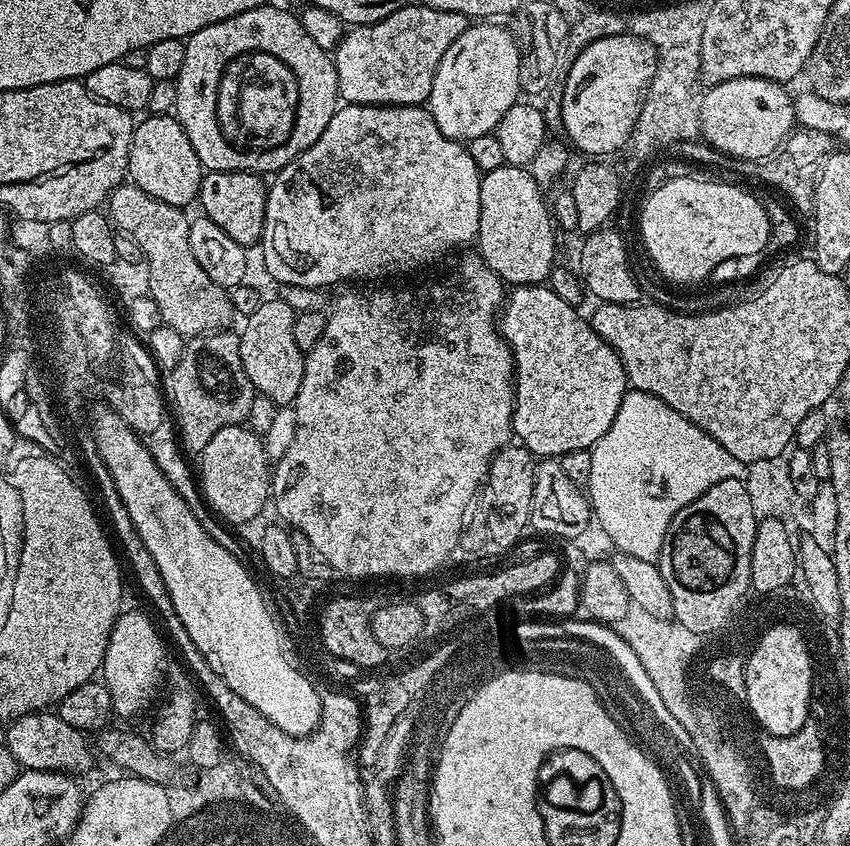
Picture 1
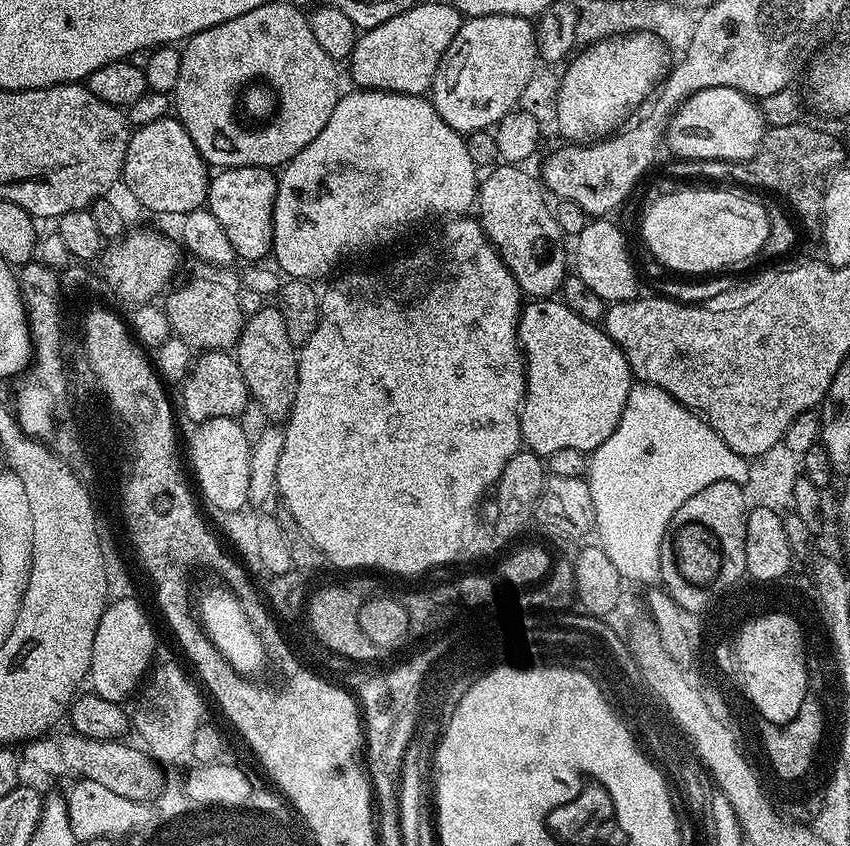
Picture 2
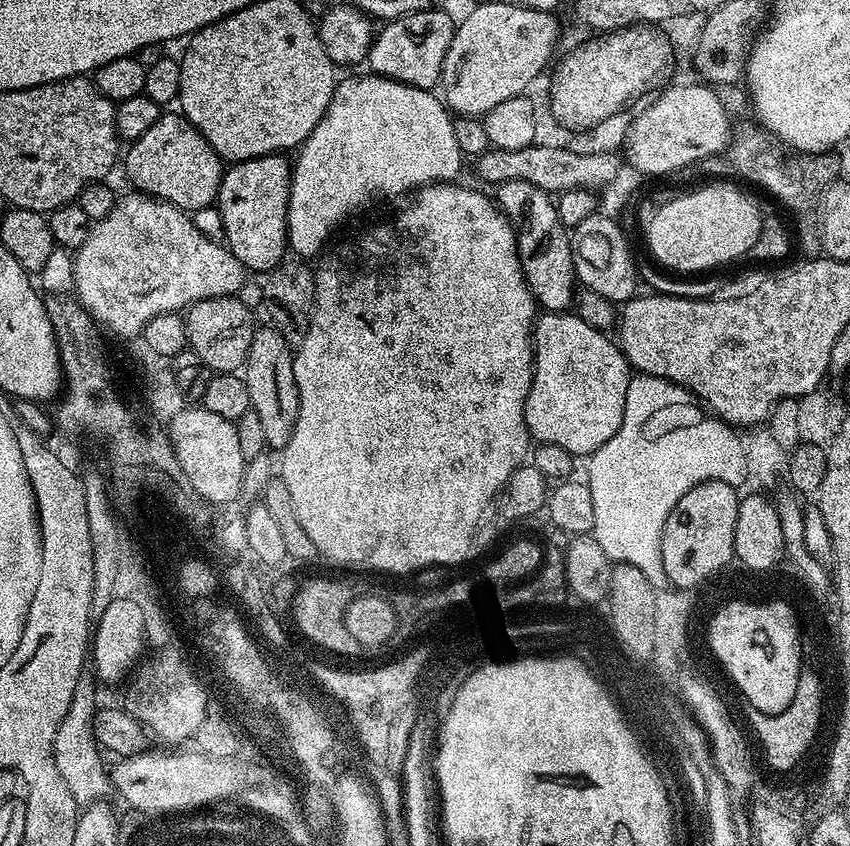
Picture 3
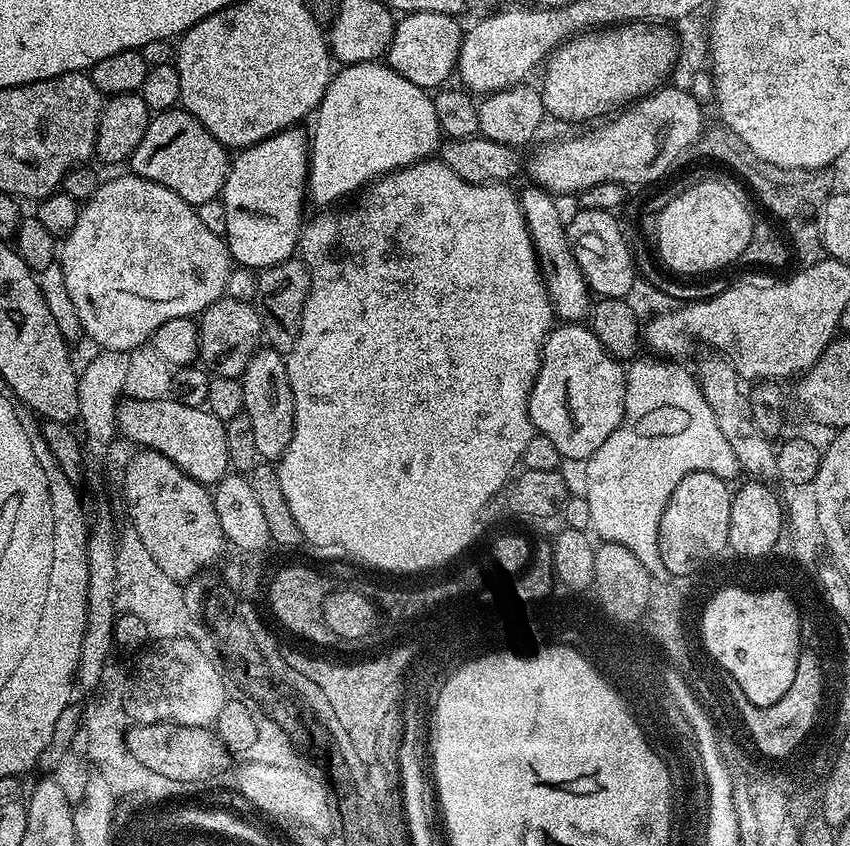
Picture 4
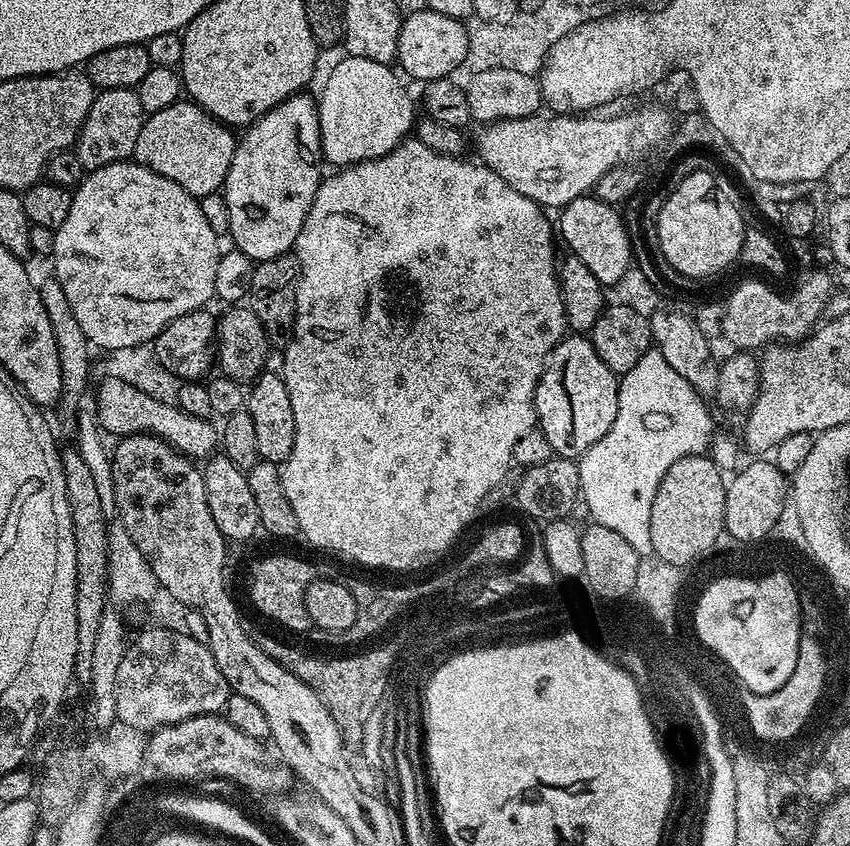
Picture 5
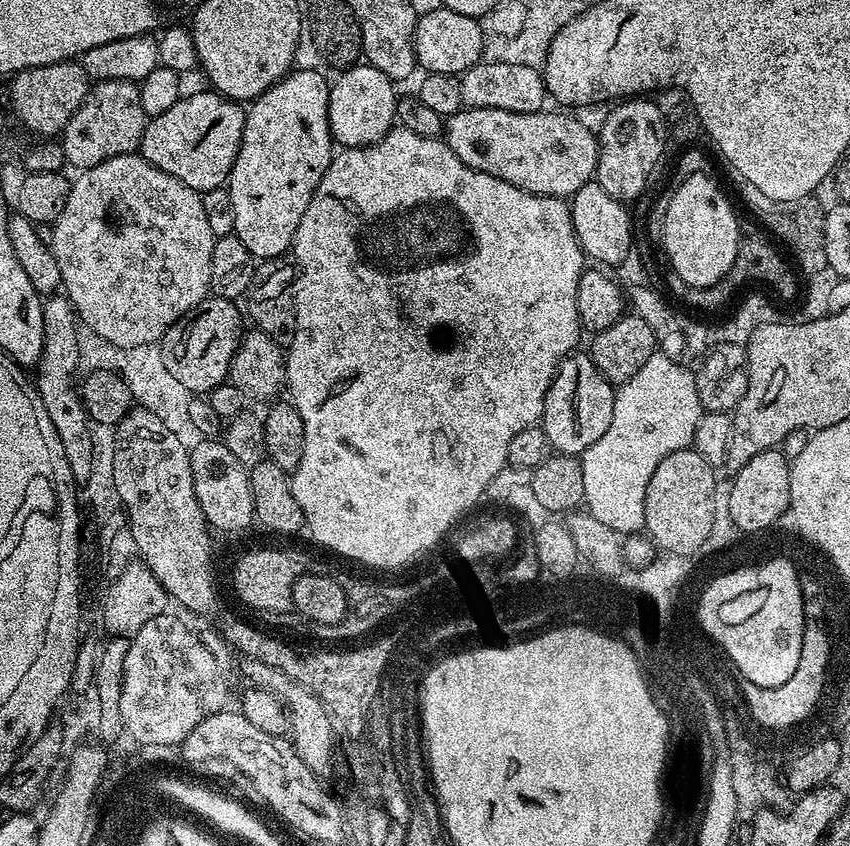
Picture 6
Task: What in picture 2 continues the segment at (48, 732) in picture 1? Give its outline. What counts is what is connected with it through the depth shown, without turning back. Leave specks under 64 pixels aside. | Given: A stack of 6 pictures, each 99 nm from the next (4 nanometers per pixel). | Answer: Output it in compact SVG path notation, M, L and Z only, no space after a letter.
M65 730L61 736L45 734L23 745L22 756L40 772L48 776L70 776L76 780L89 779L106 786L126 799L151 801L161 791L161 765L153 760L147 751L139 747L131 748L120 740L95 740L77 736L71 730Z

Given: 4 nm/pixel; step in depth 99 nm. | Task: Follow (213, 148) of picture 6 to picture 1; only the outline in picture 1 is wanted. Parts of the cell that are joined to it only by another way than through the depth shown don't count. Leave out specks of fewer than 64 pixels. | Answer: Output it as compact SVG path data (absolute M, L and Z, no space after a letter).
M148 114L145 117L132 129L127 179L146 190L150 198L158 198L158 202L166 202L175 208L184 208L199 197L206 169L198 154L194 154L194 146L190 146L190 138L186 138L186 130L182 130L175 115Z

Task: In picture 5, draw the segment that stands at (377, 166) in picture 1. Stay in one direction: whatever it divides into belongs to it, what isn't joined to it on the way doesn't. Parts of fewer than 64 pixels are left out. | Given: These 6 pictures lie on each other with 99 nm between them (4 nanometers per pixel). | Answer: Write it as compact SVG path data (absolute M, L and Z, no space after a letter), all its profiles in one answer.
M345 55L344 60L340 60L328 72L328 77L324 80L324 89L321 90L320 96L318 95L318 107L320 109L320 141L322 142L322 150L324 151L325 161L332 166L347 166L350 164L357 164L363 160L377 160L380 156L390 154L399 146L403 140L409 139L410 133L413 131L414 125L418 119L418 108L412 105L412 100L408 97L408 92L404 89L405 81L389 65L382 62L370 62L370 58L362 58L361 56Z

